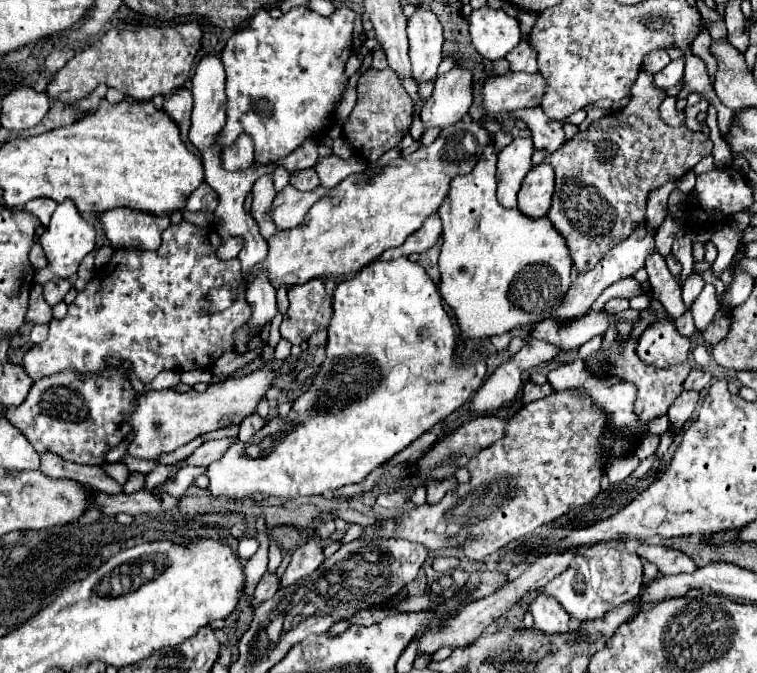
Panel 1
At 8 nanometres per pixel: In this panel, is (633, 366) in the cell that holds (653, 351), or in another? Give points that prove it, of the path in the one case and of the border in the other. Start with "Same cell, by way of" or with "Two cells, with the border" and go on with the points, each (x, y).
Two cells, with the border (639, 338), (636, 348), (639, 357), (644, 362), (656, 366), (656, 368), (667, 368), (668, 366), (675, 366), (689, 360)

